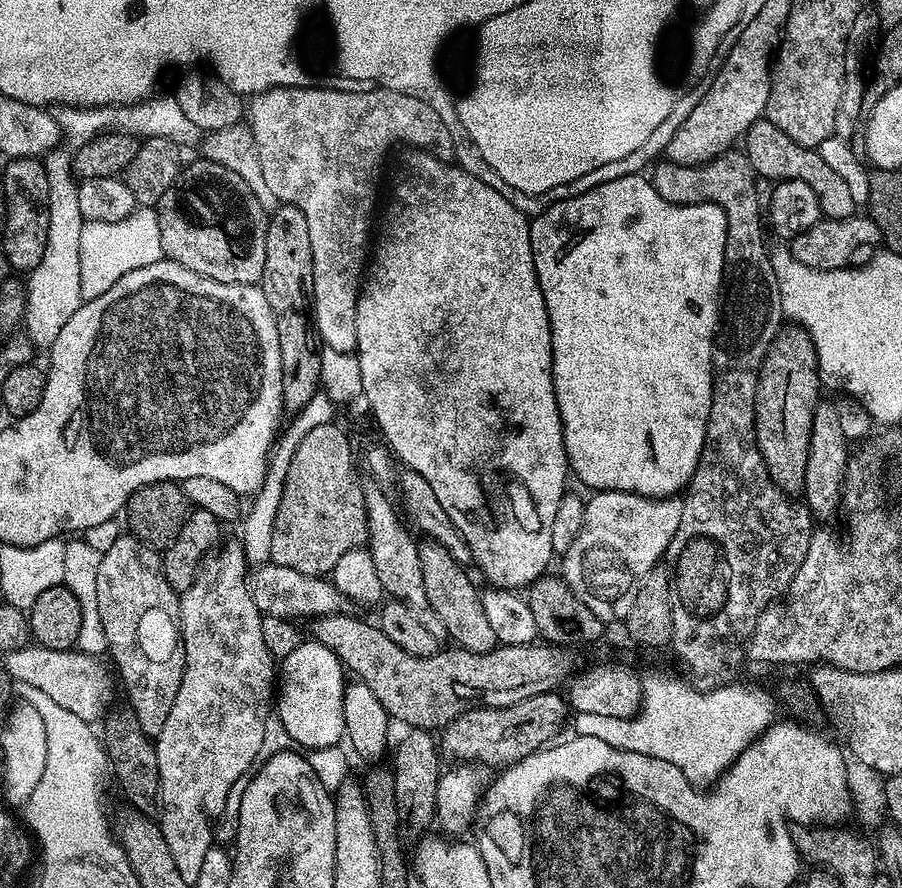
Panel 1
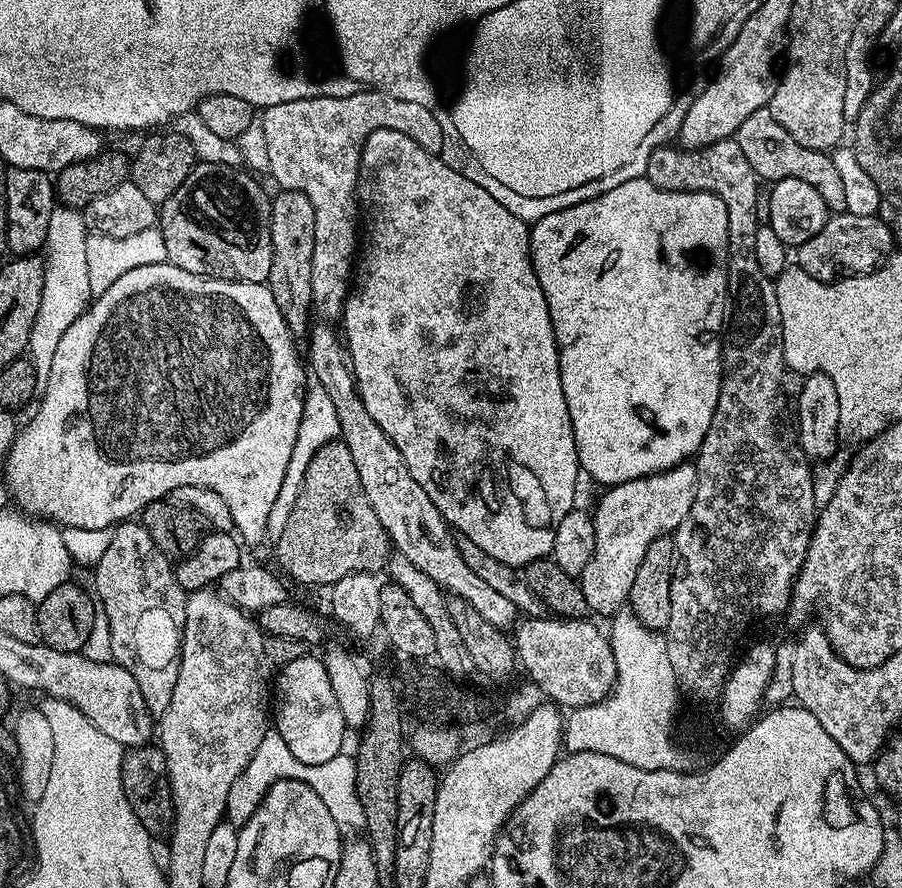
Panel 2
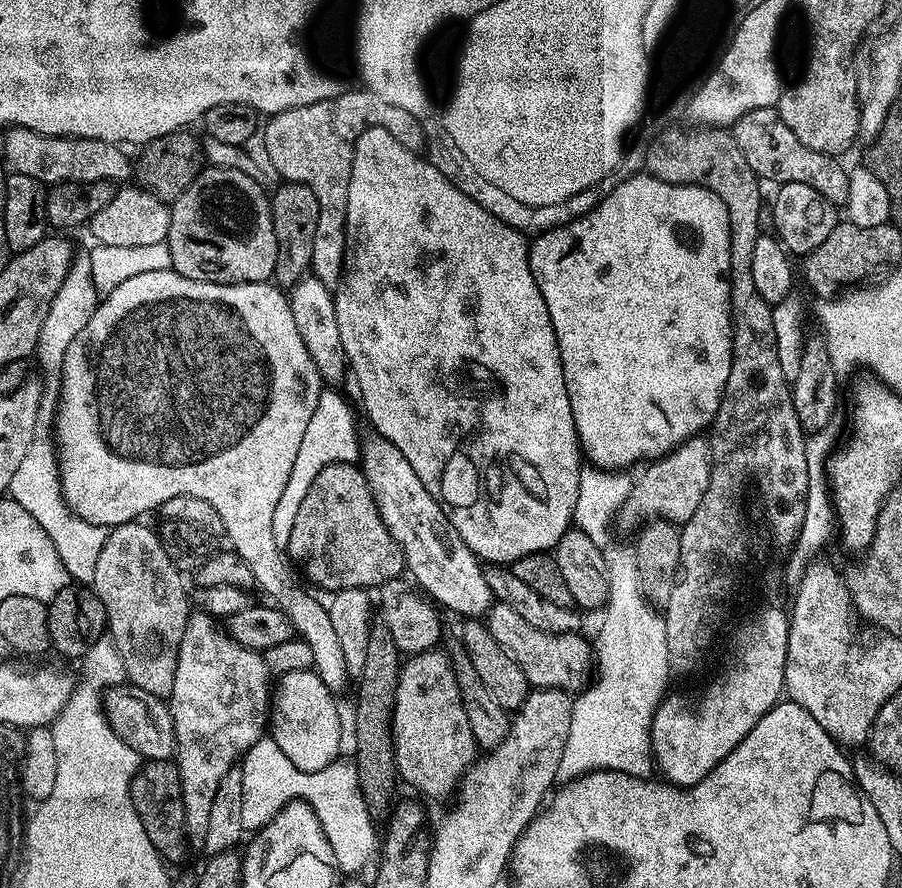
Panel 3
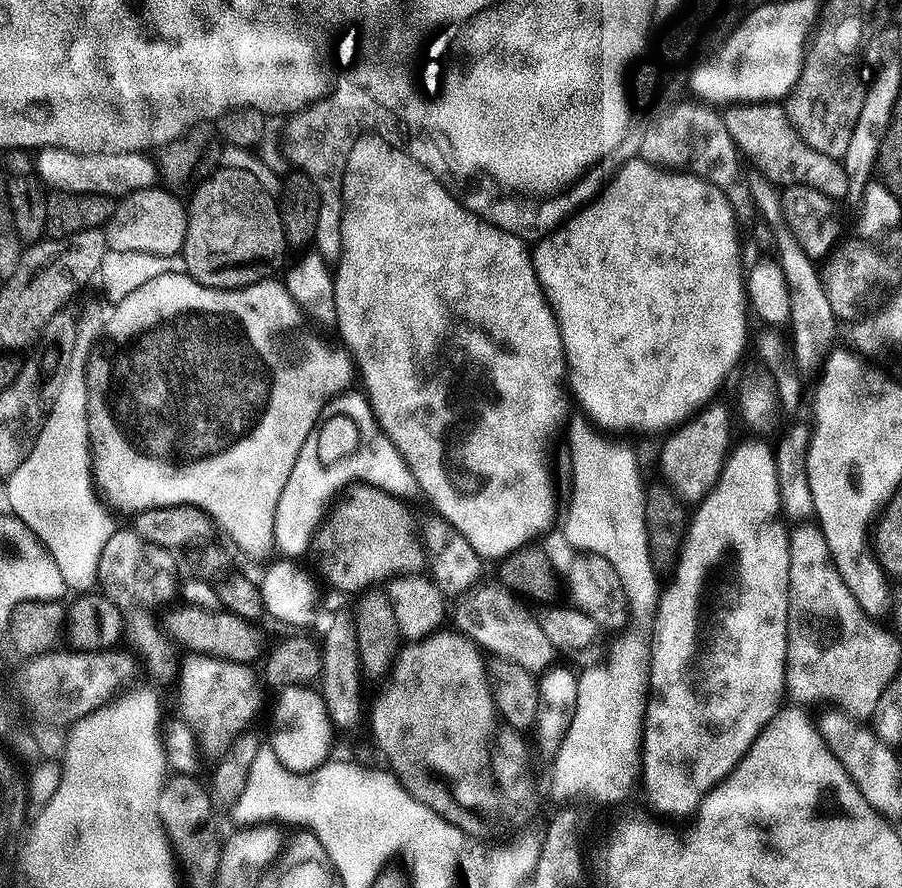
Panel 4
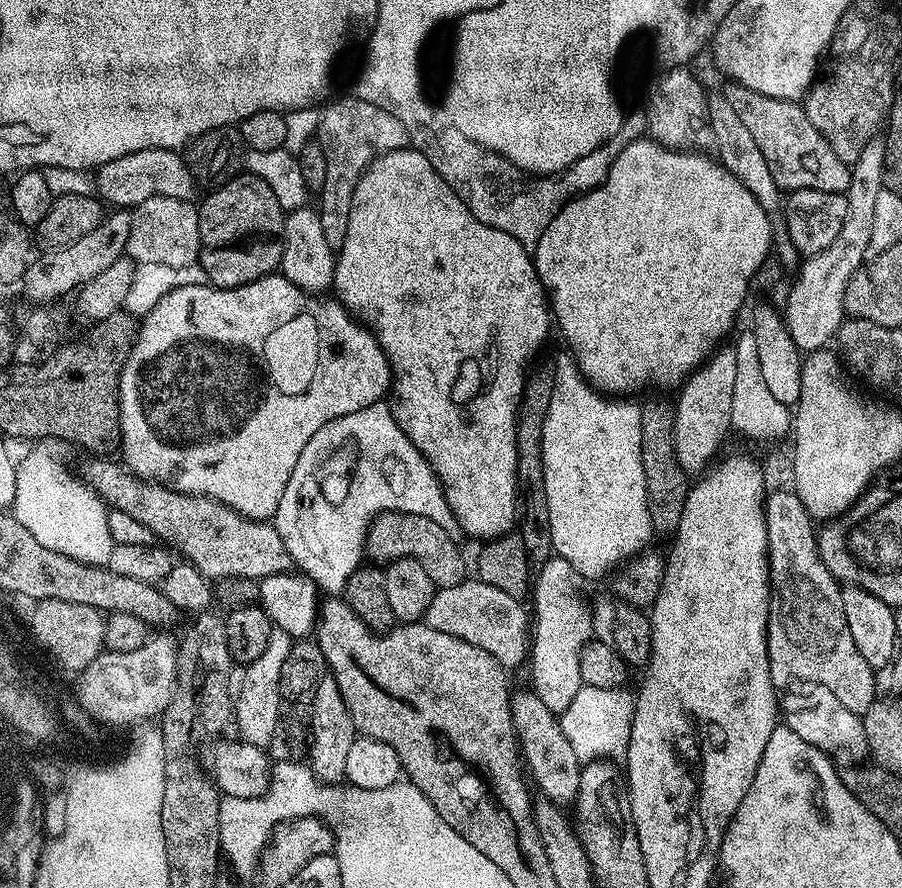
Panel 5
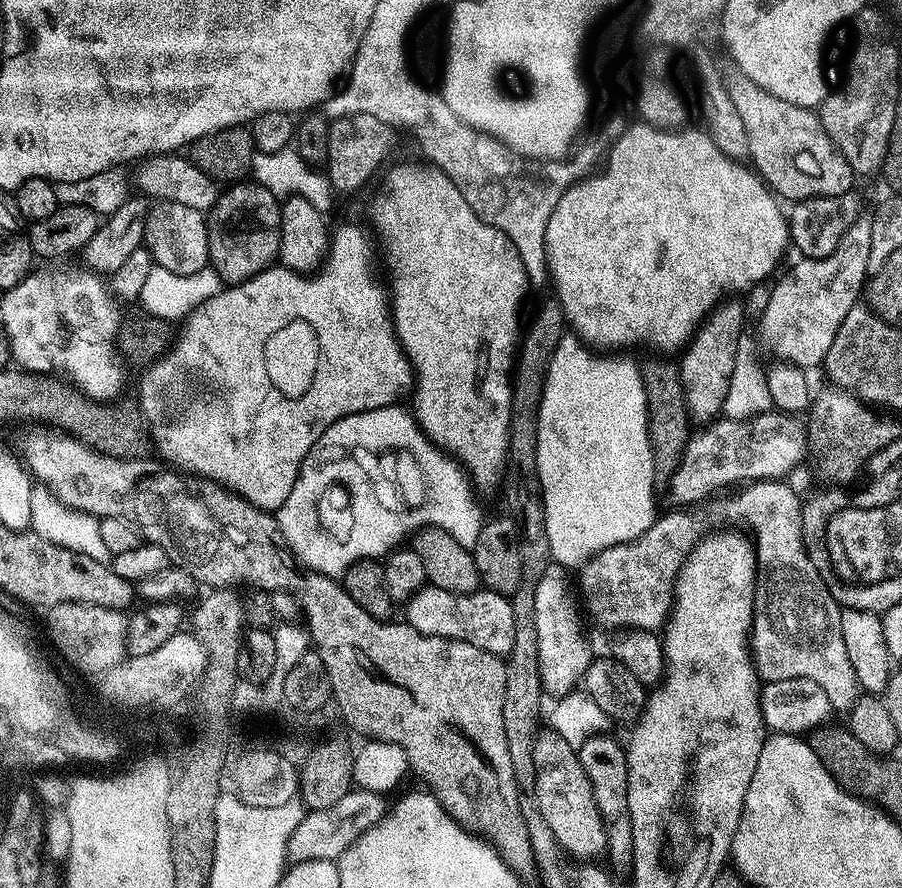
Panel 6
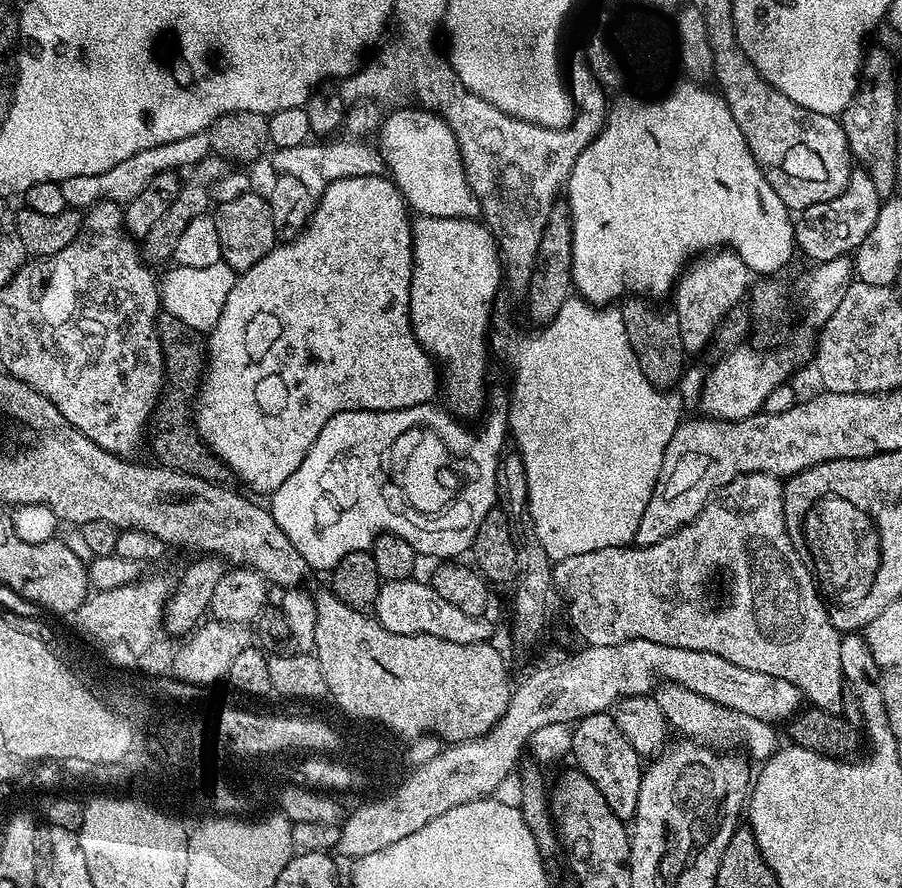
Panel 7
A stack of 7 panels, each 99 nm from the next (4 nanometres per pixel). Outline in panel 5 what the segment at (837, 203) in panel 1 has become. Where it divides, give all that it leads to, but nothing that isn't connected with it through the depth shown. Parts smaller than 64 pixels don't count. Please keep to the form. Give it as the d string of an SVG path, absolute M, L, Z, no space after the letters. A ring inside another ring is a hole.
M735 82L725 83L723 99L742 118L742 126L750 130L750 138L758 150L762 150L762 158L766 158L766 166L770 174L774 174L774 182L785 193L798 190L826 190L827 192L847 193L850 186L851 167L830 150L830 144L814 130L814 124L806 118L803 107L794 100L775 100L769 96L758 94L746 86Z

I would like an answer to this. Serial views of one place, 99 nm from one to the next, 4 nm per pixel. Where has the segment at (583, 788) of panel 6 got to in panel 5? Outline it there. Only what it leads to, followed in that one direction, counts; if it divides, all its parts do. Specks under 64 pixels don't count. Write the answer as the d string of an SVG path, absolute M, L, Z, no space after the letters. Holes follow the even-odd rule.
M531 690L513 691L511 697L512 729L516 732L519 747L522 749L522 760L531 783L540 787L539 795L543 799L550 800L557 806L571 805L578 794L582 761L566 742L566 734L557 713L546 710L546 702L542 702L542 698L538 698L538 694Z

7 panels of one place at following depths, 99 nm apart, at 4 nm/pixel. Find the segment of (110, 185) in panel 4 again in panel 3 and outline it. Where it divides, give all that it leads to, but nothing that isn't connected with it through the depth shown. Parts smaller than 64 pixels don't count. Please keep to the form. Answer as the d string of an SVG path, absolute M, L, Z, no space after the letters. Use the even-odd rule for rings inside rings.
M11 127L6 133L4 152L8 168L16 173L27 174L40 183L51 186L61 183L86 183L107 180L120 184L132 178L134 162L117 144L102 142L101 139L73 139L66 136L38 134L29 128Z

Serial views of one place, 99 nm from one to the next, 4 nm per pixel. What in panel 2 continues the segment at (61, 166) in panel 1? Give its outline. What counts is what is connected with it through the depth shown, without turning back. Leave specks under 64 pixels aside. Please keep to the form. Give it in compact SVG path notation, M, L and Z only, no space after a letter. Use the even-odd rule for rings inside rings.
M57 206L50 214L50 226L46 229L43 251L48 252L44 260L44 281L42 282L42 303L38 306L38 318L34 318L34 330L30 330L27 359L36 367L36 383L43 386L50 378L50 366L62 334L78 318L94 297L90 290L90 278L86 267L86 242L90 233L81 209Z

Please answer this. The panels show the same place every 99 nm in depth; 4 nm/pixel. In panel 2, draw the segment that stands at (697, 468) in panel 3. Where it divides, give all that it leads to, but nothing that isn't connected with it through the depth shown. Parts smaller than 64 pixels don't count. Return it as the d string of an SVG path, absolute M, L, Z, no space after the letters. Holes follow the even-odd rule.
M685 462L669 472L611 485L605 492L608 493L601 498L592 516L592 525L596 527L592 559L578 583L589 609L608 618L629 603L634 578L646 558L650 542L675 533L686 514L690 514L696 493L696 466Z

